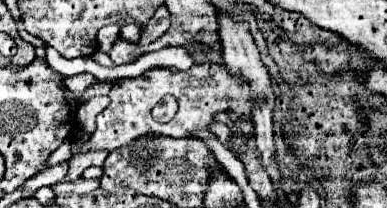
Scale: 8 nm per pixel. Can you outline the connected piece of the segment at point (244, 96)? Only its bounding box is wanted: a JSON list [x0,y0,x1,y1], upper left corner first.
[78,62,266,154]

